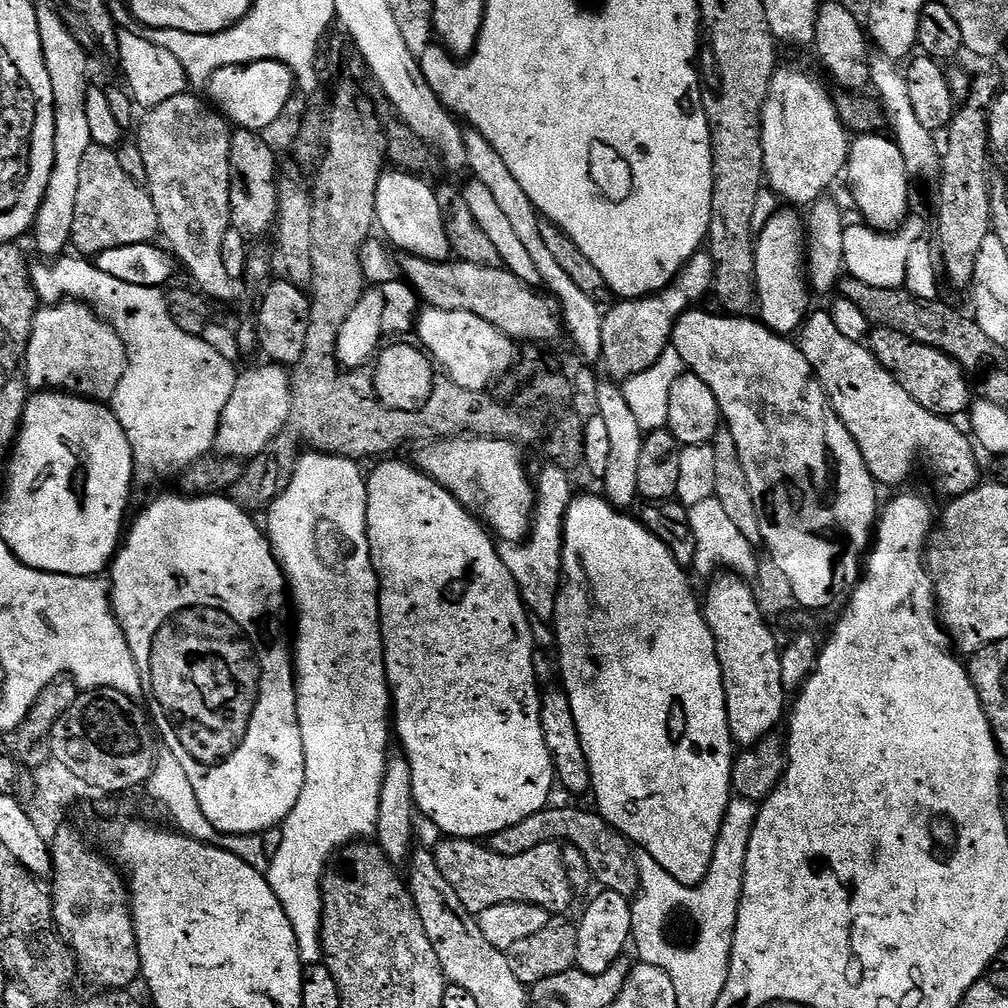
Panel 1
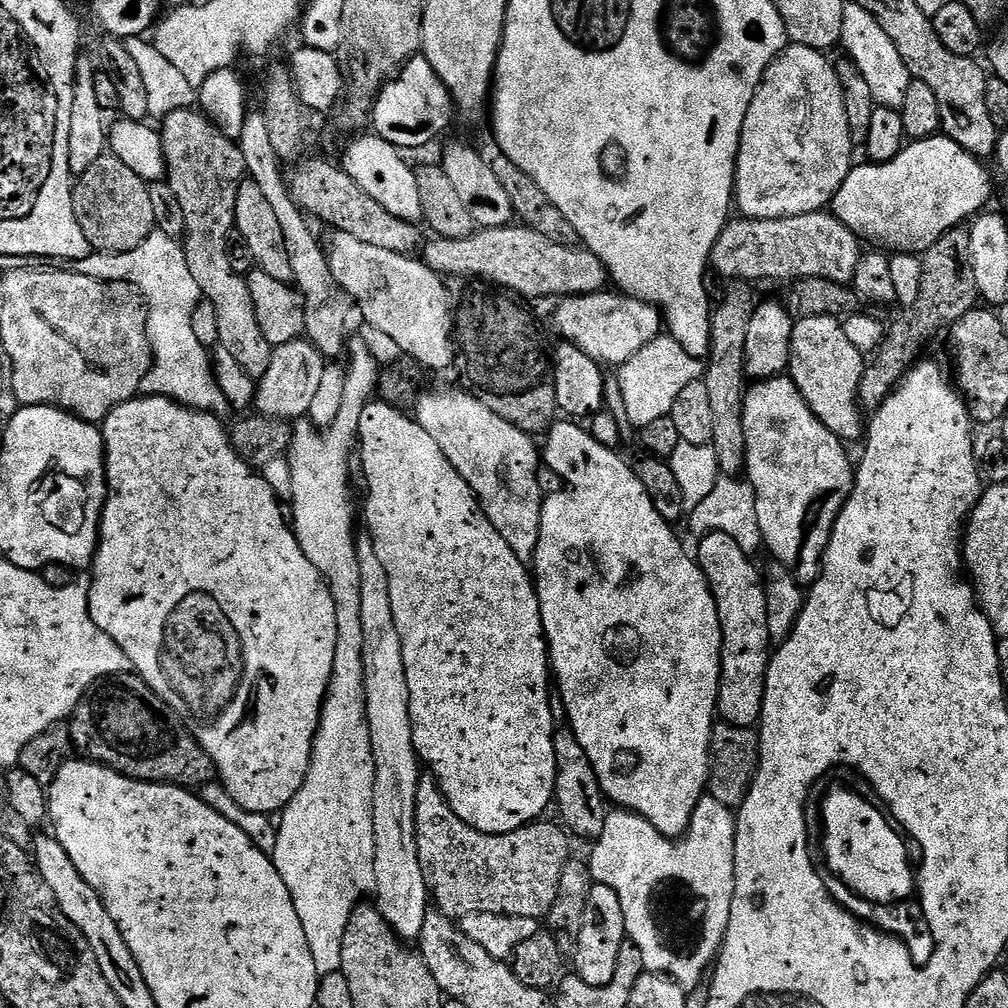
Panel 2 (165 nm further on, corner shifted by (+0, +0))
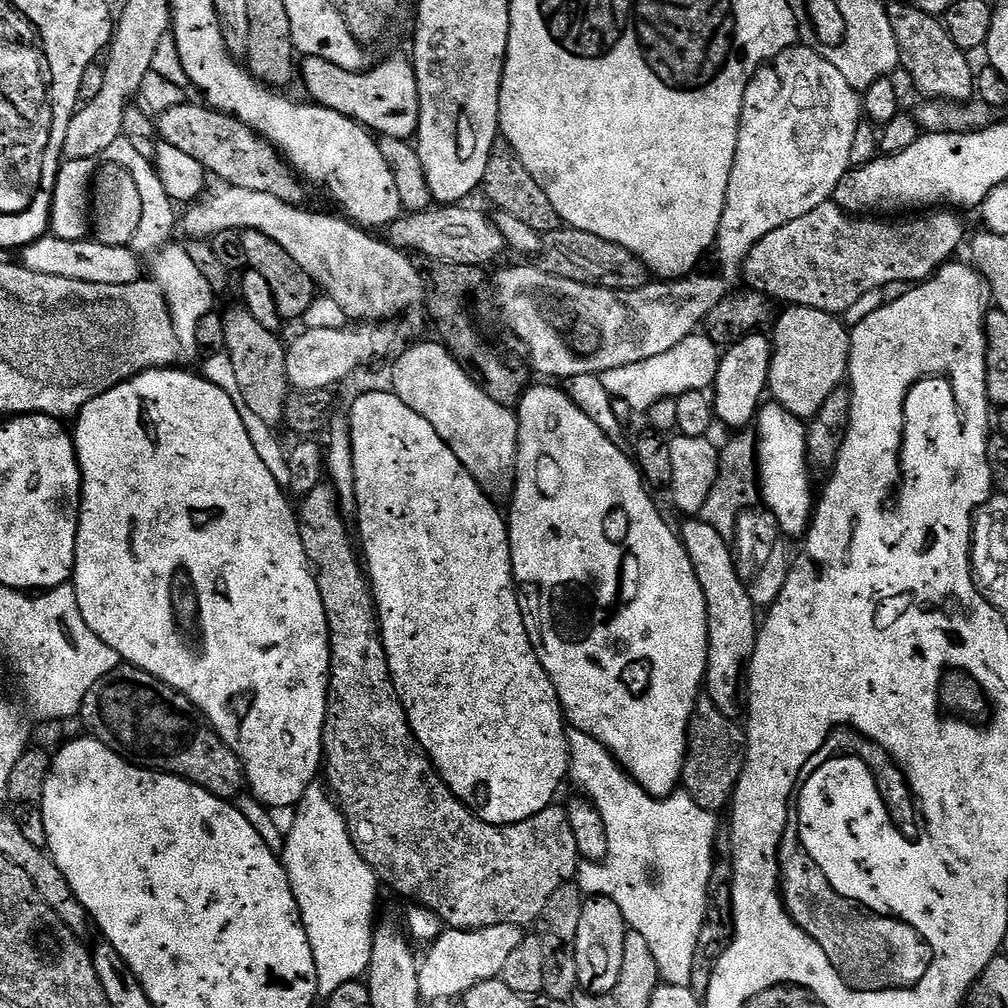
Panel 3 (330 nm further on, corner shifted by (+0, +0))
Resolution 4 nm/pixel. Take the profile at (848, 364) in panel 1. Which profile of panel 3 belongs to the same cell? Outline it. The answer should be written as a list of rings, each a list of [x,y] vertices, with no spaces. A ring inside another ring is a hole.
[[[788,306],[779,313],[775,321],[776,333],[771,333],[772,366],[768,375],[768,392],[775,403],[783,406],[790,414],[801,418],[814,418],[834,390],[845,383],[848,374],[848,345],[850,332],[839,315],[823,312],[817,308]]]

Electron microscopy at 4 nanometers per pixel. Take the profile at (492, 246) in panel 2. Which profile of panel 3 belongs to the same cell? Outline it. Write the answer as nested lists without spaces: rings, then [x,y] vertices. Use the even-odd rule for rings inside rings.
[[[564,226],[547,233],[542,240],[543,256],[542,267],[545,272],[558,278],[566,278],[570,282],[582,282],[595,288],[609,288],[612,292],[629,292],[650,280],[648,267],[634,254],[630,254],[630,250],[614,242],[606,242],[606,238],[579,232],[577,228]]]

